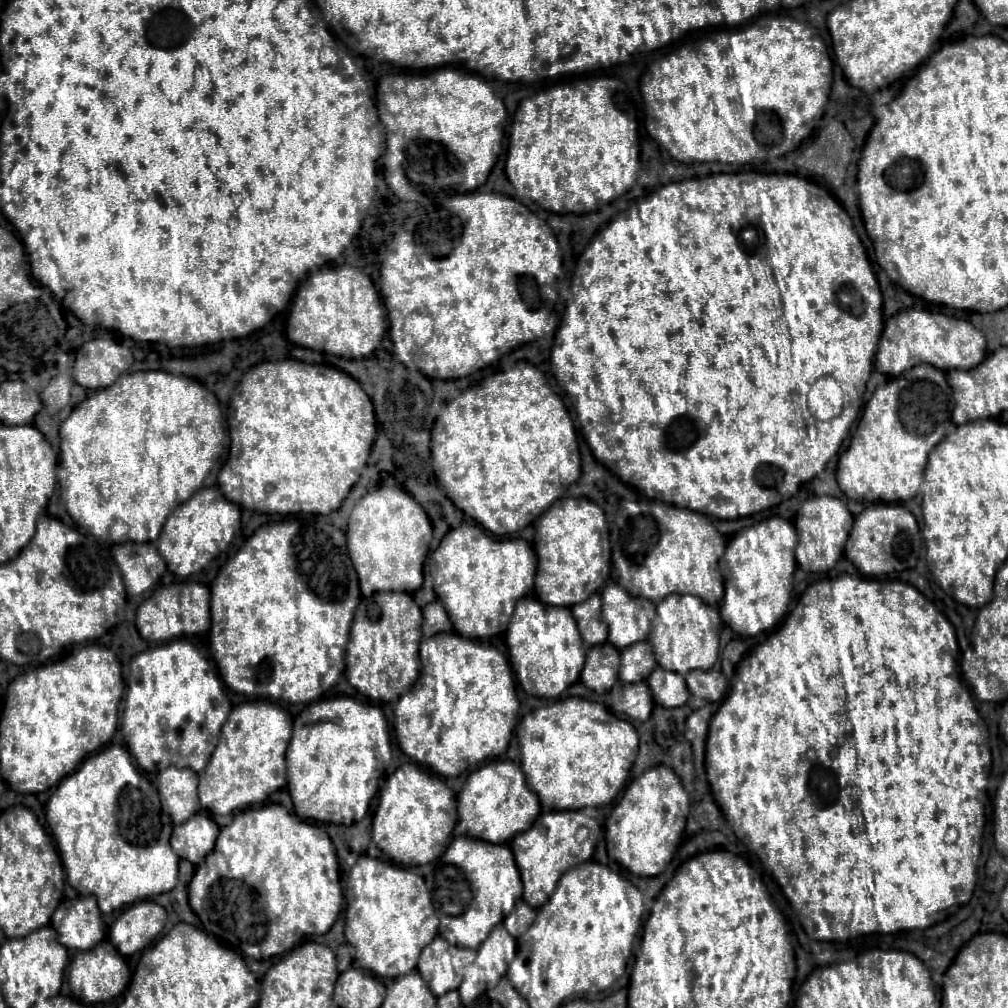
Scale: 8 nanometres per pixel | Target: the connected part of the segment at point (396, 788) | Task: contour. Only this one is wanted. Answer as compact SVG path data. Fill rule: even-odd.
M405 764L389 776L381 790L379 808L373 818L373 840L397 864L423 866L445 850L447 836L455 824L457 802L451 800L451 792L443 786L441 778L425 774L415 764Z

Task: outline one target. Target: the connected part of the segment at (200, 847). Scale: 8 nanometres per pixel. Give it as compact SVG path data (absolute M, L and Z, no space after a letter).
M195 814L187 822L175 826L171 848L181 860L197 864L207 854L211 854L217 836L219 836L219 826L209 816Z

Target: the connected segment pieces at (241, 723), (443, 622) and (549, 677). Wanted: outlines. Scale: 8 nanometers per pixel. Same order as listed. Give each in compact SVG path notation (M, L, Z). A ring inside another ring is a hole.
M241 704L233 708L221 740L201 774L199 802L213 814L229 814L245 804L257 804L275 790L287 786L285 752L291 740L291 728L285 714L273 704Z
M433 602L423 610L423 634L431 636L431 634L439 634L439 632L451 632L451 620L443 608L441 602Z
M529 598L519 600L507 628L507 646L511 666L523 690L533 696L559 696L567 686L579 680L579 670L583 670L583 638L579 638L569 608L543 606Z

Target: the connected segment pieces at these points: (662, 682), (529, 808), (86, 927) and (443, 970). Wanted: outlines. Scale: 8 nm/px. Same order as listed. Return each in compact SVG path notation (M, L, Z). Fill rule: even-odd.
M663 668L653 670L649 678L649 688L655 700L665 708L679 708L689 698L685 676L671 674L669 670L663 670Z
M489 762L475 770L459 794L459 826L471 838L505 844L517 832L529 830L539 814L539 798L527 788L523 770L513 762Z
M93 896L65 900L53 914L51 926L59 932L59 942L69 950L91 950L109 934Z
M437 936L423 950L417 970L423 976L423 980L431 986L431 994L441 996L461 986L463 970L467 964L475 962L475 958L477 950L453 946L441 936Z

